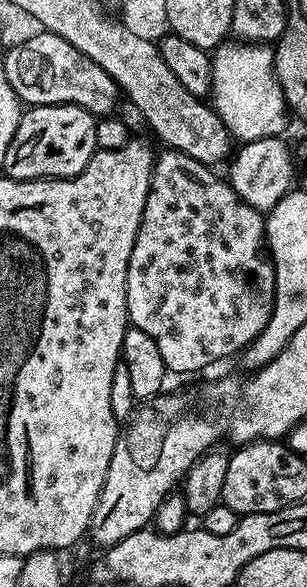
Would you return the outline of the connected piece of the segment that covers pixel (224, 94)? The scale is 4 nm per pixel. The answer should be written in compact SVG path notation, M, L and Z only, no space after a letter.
M234 42L232 44L232 46L230 44L220 45L215 49L212 56L210 100L213 108L227 127L229 135L241 143L256 141L258 138L280 136L286 126L286 118L288 119L288 107L273 66L275 51L269 45L246 44L243 42Z

